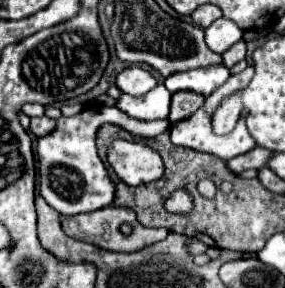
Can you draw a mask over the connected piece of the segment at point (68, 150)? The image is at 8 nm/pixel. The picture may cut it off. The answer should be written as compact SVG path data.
M93 105L83 109L73 117L59 117L57 127L37 139L37 183L39 195L61 215L79 215L109 207L113 203L115 187L97 155L95 149L95 133L103 123L119 125L141 139L153 139L169 129L169 121L139 121L131 119L125 113L117 111L117 107Z

